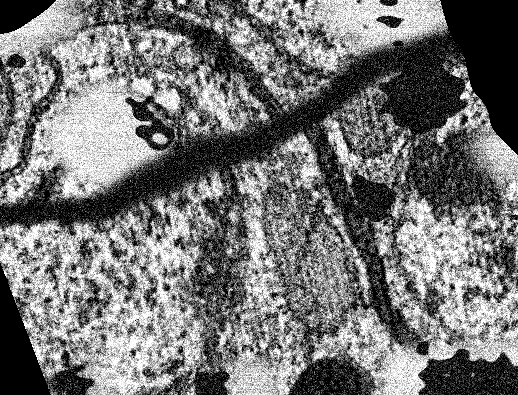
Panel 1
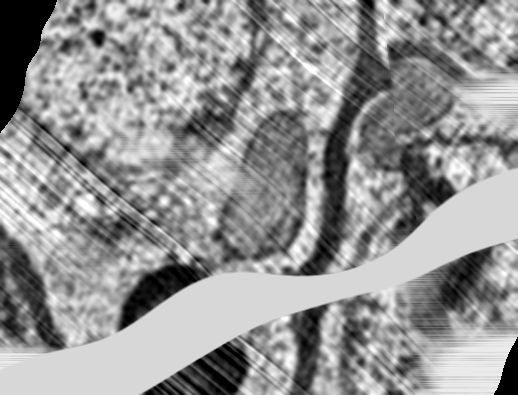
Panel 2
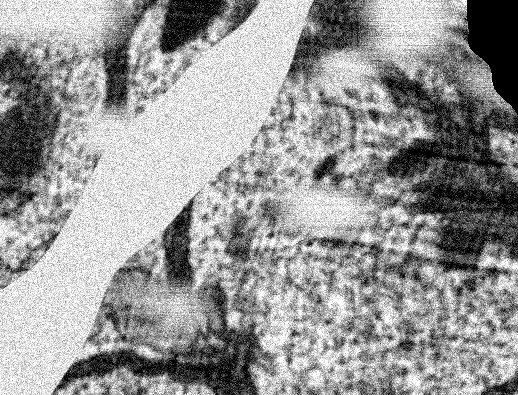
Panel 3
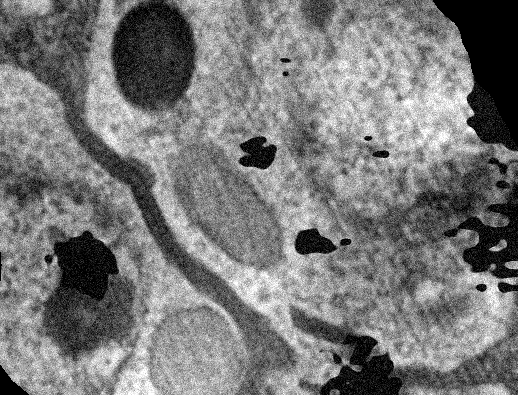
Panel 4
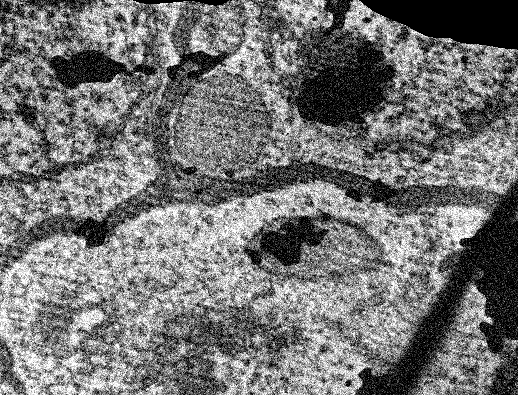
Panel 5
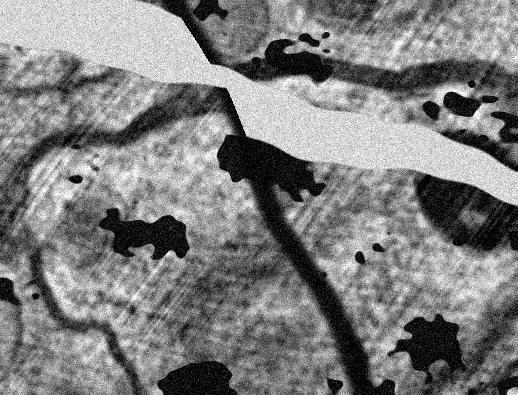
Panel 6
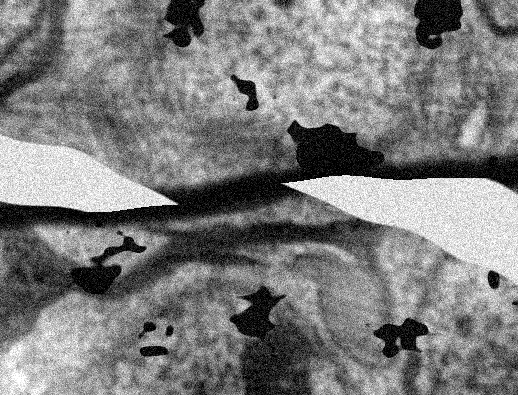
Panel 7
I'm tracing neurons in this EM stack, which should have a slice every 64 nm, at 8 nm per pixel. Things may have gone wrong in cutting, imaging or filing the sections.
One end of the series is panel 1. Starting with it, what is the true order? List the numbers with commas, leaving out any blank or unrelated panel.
1, 7, 2, 4, 5, 6, 3

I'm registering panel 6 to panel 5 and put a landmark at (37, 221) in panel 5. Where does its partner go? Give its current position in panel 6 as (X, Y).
(63, 126)

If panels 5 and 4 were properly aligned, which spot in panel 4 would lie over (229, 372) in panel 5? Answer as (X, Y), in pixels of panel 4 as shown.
(417, 162)

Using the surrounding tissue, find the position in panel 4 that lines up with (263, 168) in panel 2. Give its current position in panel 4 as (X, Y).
(240, 208)

